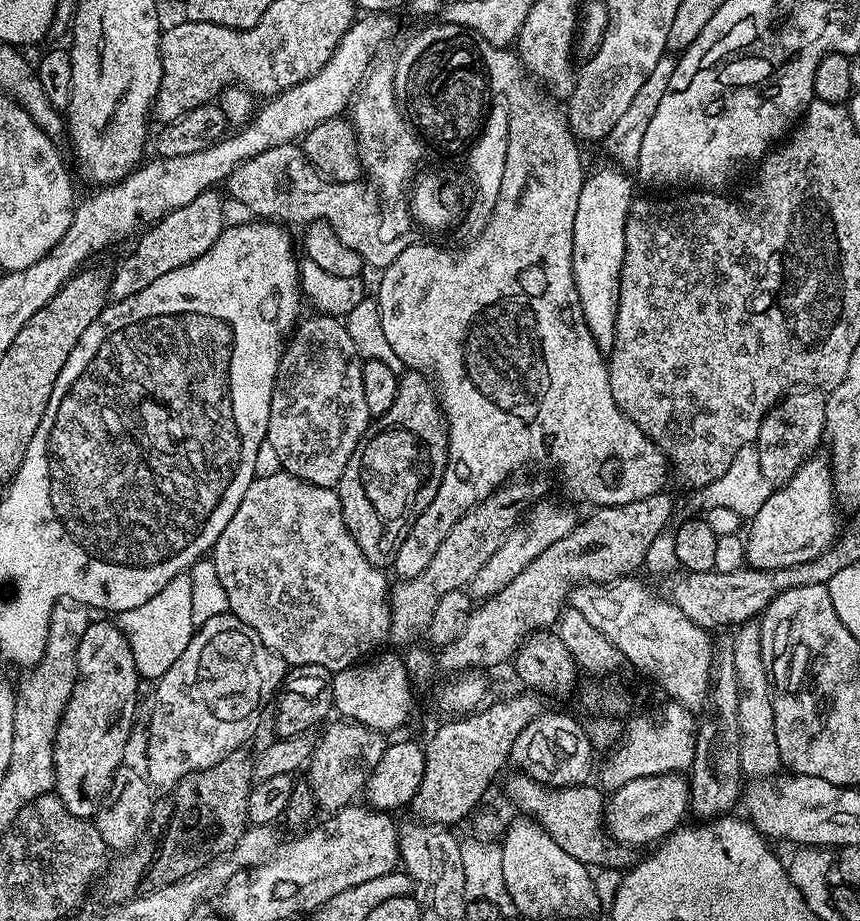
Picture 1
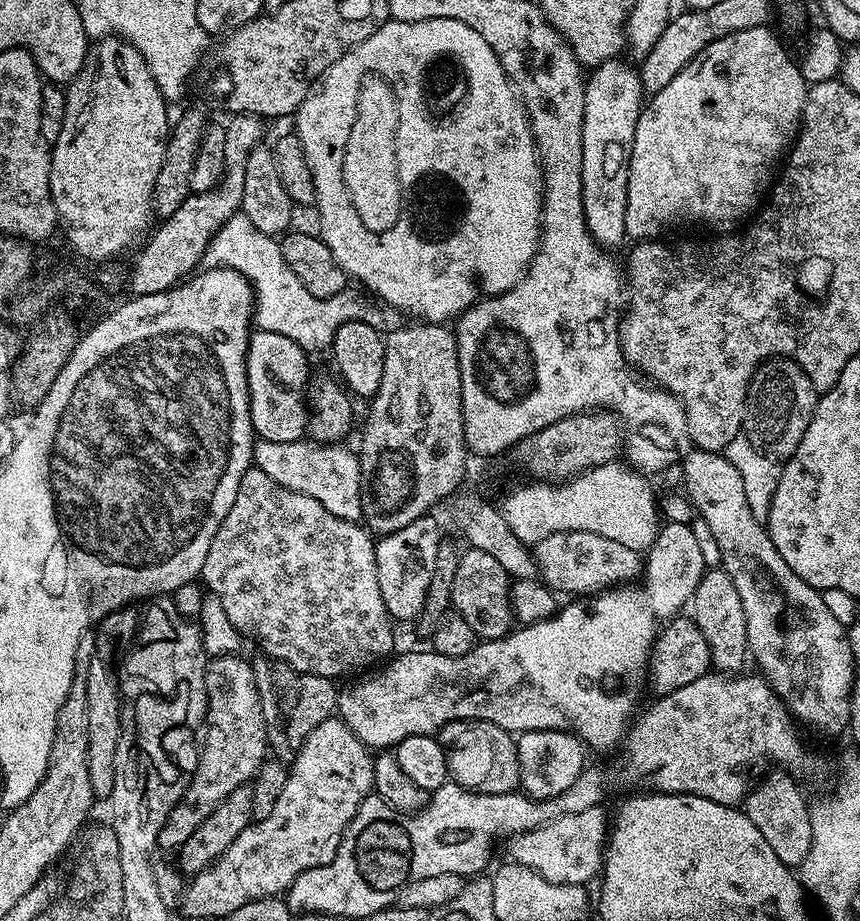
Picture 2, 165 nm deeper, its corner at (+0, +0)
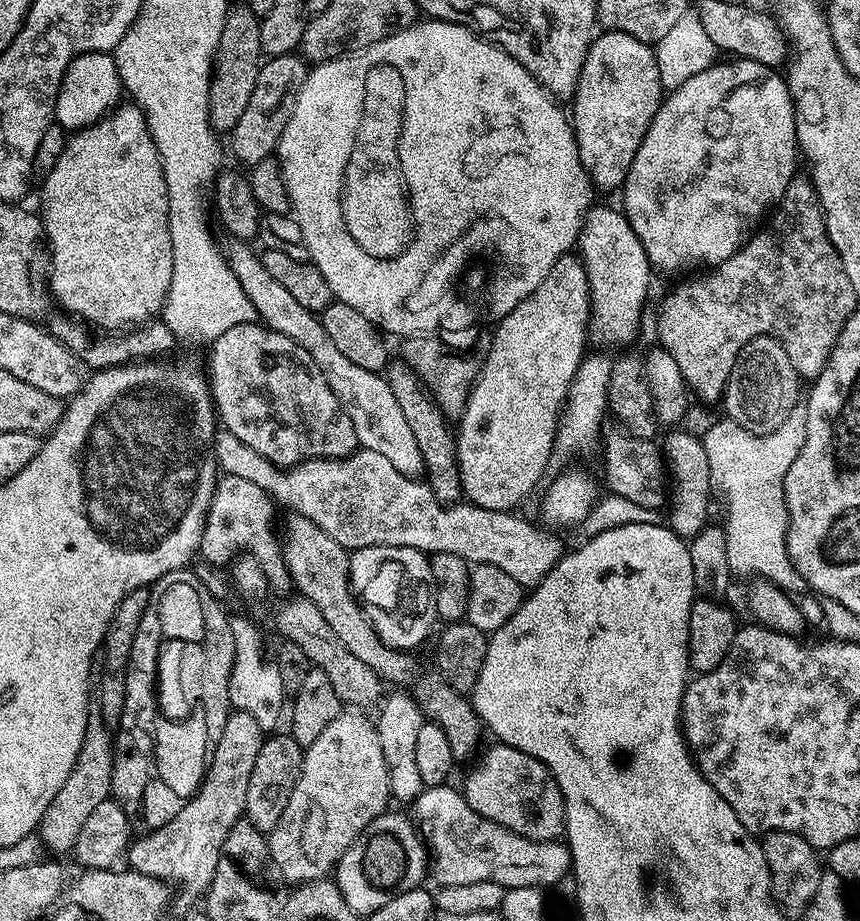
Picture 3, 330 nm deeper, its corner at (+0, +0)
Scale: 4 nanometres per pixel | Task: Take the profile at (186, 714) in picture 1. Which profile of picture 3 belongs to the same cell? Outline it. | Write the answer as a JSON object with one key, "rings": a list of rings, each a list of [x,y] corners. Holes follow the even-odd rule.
{"rings":[[[229,711],[220,740],[207,761],[200,789],[182,810],[178,810],[178,814],[174,814],[174,818],[170,818],[170,822],[136,838],[140,840],[131,841],[126,852],[127,867],[133,872],[156,876],[173,885],[176,883],[188,896],[207,893],[218,866],[220,845],[236,821],[244,816],[250,770],[254,770],[254,761],[258,759],[258,750],[265,739],[265,733],[250,714]]]}

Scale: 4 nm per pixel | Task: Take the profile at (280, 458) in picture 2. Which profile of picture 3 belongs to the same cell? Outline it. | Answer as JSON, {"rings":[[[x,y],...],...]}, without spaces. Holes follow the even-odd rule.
{"rings":[[[220,428],[212,439],[212,455],[217,467],[225,475],[245,478],[254,483],[254,486],[262,487],[277,505],[280,503],[290,508],[288,510],[291,513],[312,520],[347,550],[370,546],[406,546],[425,554],[449,552],[458,554],[458,558],[467,560],[472,566],[498,566],[498,570],[506,570],[506,574],[510,574],[514,582],[525,586],[539,584],[541,578],[560,561],[566,551],[565,545],[560,545],[560,540],[556,537],[559,535],[549,534],[543,527],[535,528],[530,521],[516,516],[520,514],[486,510],[471,502],[446,506],[423,479],[402,474],[389,460],[382,458],[382,454],[374,454],[374,450],[360,448],[346,457],[316,457],[289,468],[281,468],[239,441],[230,431]]]}

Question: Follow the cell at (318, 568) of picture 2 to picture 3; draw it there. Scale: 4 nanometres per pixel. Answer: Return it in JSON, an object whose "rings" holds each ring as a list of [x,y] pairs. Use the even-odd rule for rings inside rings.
{"rings":[[[221,475],[212,492],[208,517],[202,530],[199,555],[213,566],[228,566],[237,555],[248,552],[261,564],[273,589],[289,587],[287,566],[281,556],[281,545],[272,537],[272,508],[270,496],[262,487],[229,475]]]}

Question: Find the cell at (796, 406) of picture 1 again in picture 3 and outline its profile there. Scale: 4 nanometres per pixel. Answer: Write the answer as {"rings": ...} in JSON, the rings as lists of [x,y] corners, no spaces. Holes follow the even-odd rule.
{"rings":[[[769,336],[754,338],[736,355],[734,370],[730,370],[730,378],[724,387],[722,405],[728,411],[725,412],[727,419],[738,422],[738,426],[754,434],[770,434],[778,430],[801,403],[800,384],[802,378],[781,344]]]}

